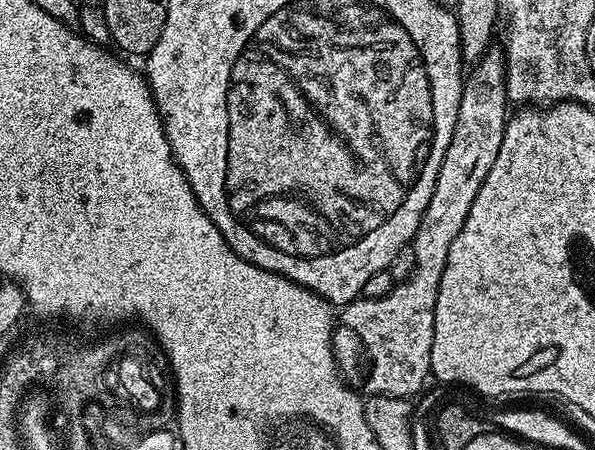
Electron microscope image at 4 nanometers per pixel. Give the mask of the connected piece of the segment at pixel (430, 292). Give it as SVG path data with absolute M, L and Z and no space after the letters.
M498 47L487 49L469 69L472 70L469 73L467 70L464 89L460 92L454 135L450 135L450 147L446 147L446 155L442 155L442 167L438 167L438 179L434 179L434 195L430 195L430 203L426 203L426 211L418 223L416 236L412 238L410 248L414 255L414 267L411 273L397 280L392 290L381 298L361 295L349 301L343 306L341 313L344 314L338 317L339 324L341 321L346 328L353 329L357 339L364 344L364 353L368 356L367 392L373 397L390 395L412 399L425 388L424 380L429 380L432 371L430 351L434 343L434 307L438 303L438 287L442 283L446 255L450 255L450 243L458 239L458 231L462 231L462 223L466 223L466 215L470 215L470 203L474 203L474 195L478 195L478 187L482 187L490 167L494 167L494 159L498 159L498 147L502 147L502 135L510 116L510 102L506 95L508 66L505 50Z

